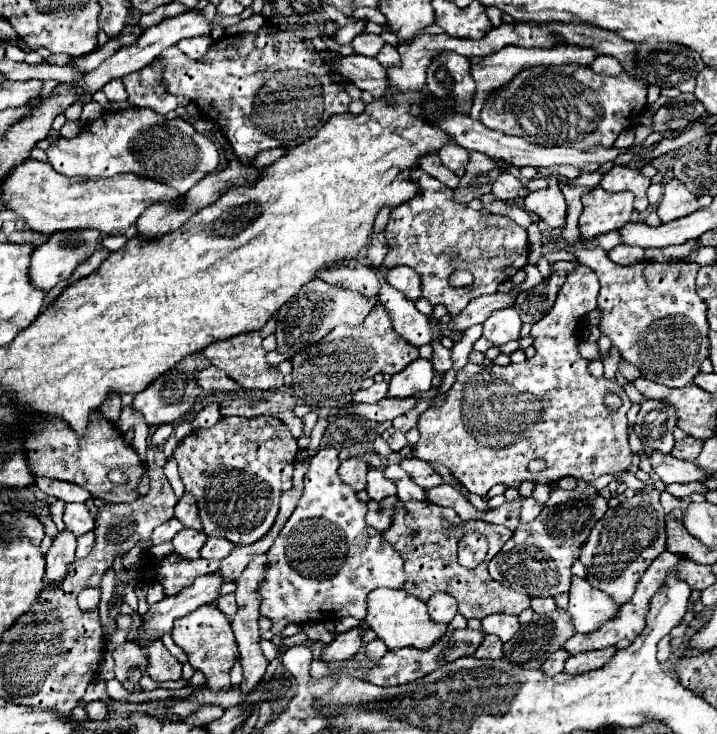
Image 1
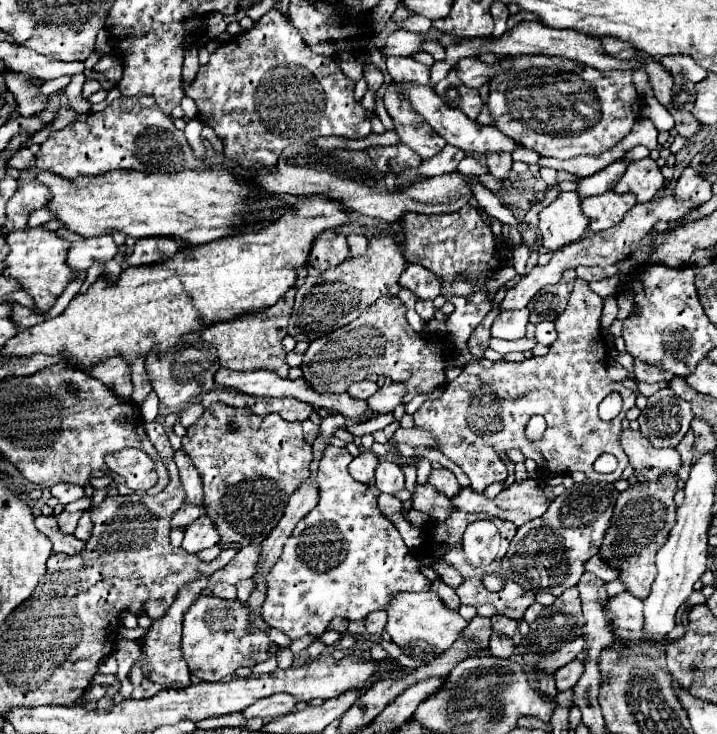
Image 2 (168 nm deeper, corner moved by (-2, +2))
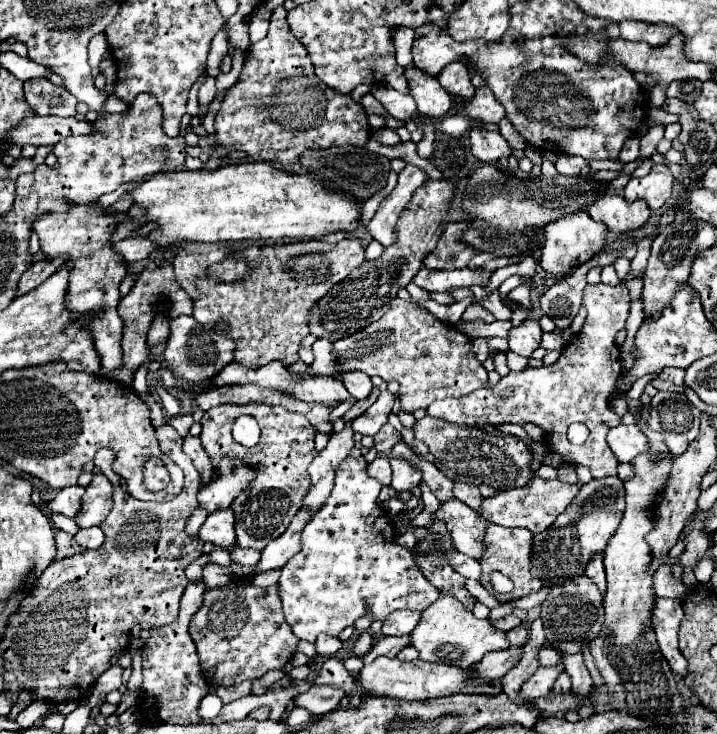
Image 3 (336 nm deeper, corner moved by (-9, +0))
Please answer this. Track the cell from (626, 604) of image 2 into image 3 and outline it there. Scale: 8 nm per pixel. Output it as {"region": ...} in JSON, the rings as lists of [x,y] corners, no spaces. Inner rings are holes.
{"region":[[[658,598],[656,608],[654,608],[654,618],[652,626],[660,644],[660,650],[664,658],[668,660],[670,668],[674,674],[686,678],[688,674],[688,662],[678,650],[678,628],[682,620],[682,604],[680,600],[672,598]]]}

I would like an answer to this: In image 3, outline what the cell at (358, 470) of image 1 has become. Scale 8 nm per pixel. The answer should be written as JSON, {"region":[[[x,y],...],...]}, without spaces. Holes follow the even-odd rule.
{"region":[[[378,456],[374,462],[368,464],[368,474],[376,480],[380,480],[384,486],[390,484],[392,480],[392,468],[390,468],[390,460],[386,456]]]}

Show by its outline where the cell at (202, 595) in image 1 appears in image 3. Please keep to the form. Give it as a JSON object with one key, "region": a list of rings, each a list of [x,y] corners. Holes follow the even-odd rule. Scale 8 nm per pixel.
{"region":[[[306,508],[298,510],[298,514],[294,516],[294,520],[286,528],[286,532],[280,538],[272,540],[262,550],[262,560],[256,564],[256,572],[266,572],[266,570],[272,570],[272,568],[282,568],[294,554],[298,554],[302,530],[304,530],[304,526],[310,520],[312,520],[312,516],[310,516],[310,512],[306,512]]]}

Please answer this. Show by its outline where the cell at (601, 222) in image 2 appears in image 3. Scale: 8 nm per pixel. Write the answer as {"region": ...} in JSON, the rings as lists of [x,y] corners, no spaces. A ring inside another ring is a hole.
{"region":[[[604,194],[588,206],[588,214],[592,220],[604,222],[612,234],[626,234],[642,228],[652,212],[644,200],[626,202],[622,196]]]}

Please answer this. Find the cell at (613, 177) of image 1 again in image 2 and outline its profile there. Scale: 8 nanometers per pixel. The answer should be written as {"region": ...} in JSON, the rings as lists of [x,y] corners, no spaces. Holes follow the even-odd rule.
{"region":[[[645,158],[645,160],[631,162],[613,190],[619,194],[633,192],[637,196],[637,202],[641,204],[653,200],[661,186],[663,186],[663,174],[659,166],[655,164],[655,160]]]}

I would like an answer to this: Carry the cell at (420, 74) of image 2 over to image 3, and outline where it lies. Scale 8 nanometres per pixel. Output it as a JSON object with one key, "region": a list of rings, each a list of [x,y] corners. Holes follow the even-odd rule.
{"region":[[[412,66],[406,70],[406,78],[410,82],[410,94],[414,96],[420,114],[430,116],[434,120],[440,120],[448,114],[448,110],[452,108],[452,98],[434,76],[426,76],[424,72]]]}

